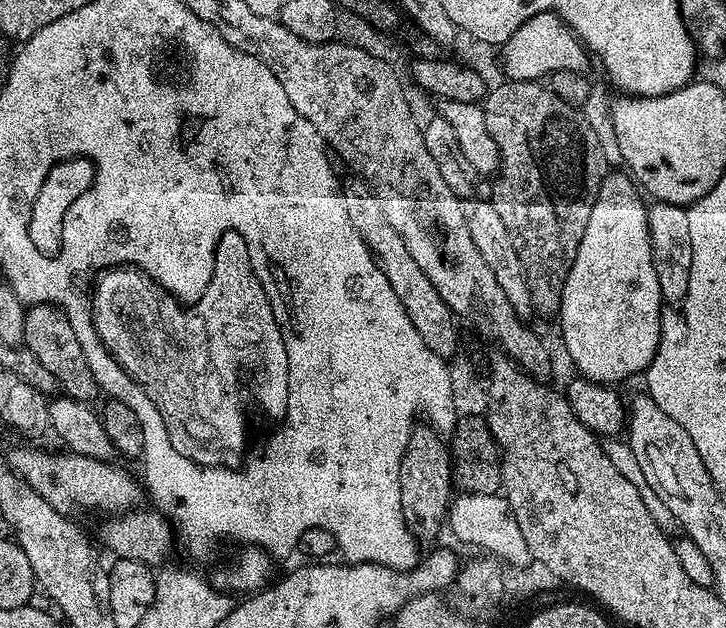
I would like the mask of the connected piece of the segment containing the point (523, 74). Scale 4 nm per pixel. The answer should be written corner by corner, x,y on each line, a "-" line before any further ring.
552,12
534,14
499,49
500,60
504,63
505,77
508,80
535,80
547,77
550,70
569,68
575,72
587,69
590,53
580,43
571,28

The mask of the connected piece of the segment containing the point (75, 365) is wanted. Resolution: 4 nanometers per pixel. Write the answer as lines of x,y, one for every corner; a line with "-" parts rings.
34,304
25,311
23,347
28,348
30,354
34,354
34,358
38,358
38,362
42,362
46,370
50,370
50,374
54,374
59,391
63,395
81,402
92,402
95,396
101,395
98,382
90,371
90,362
86,362
86,354
82,354
82,342
78,342
78,334
74,334
74,326
70,326
70,318
57,304

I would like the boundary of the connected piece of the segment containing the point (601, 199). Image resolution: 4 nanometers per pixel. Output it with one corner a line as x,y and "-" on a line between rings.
609,171
598,190
598,198
594,198
594,206
590,206
590,218
586,222
586,230
582,233
582,242
578,242
578,254
570,266
570,274
566,278
566,286
562,290
562,306
558,313
558,321
560,320
560,332
564,335
564,348
568,351
573,366
577,368
576,372
587,380
593,380
595,384
616,386
619,385
619,380
628,380
631,376
638,375
639,372
641,375
652,365
652,359
655,358
660,345
660,318
665,311
666,301
660,289
656,259
652,253
652,239
648,229
649,205
644,204
643,199
645,200
645,197
642,195
641,189
627,171

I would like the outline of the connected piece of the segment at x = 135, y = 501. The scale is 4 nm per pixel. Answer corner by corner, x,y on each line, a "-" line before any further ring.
20,448
17,452
7,453
8,465
13,472
34,489
54,510
65,514
76,514
81,508
84,512
108,512
104,514
123,514
141,507
140,499
145,499
146,492
141,481
136,480
116,462
95,460
89,456
63,454
54,456
36,448

